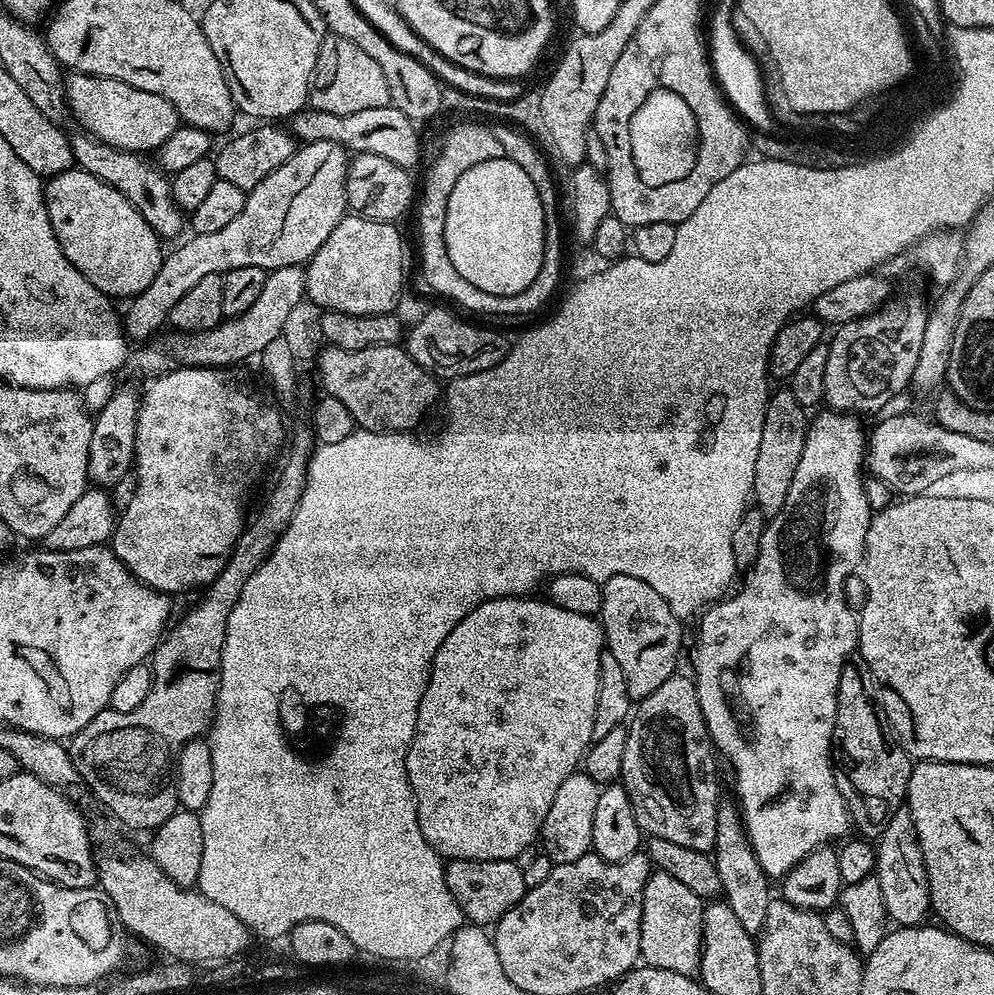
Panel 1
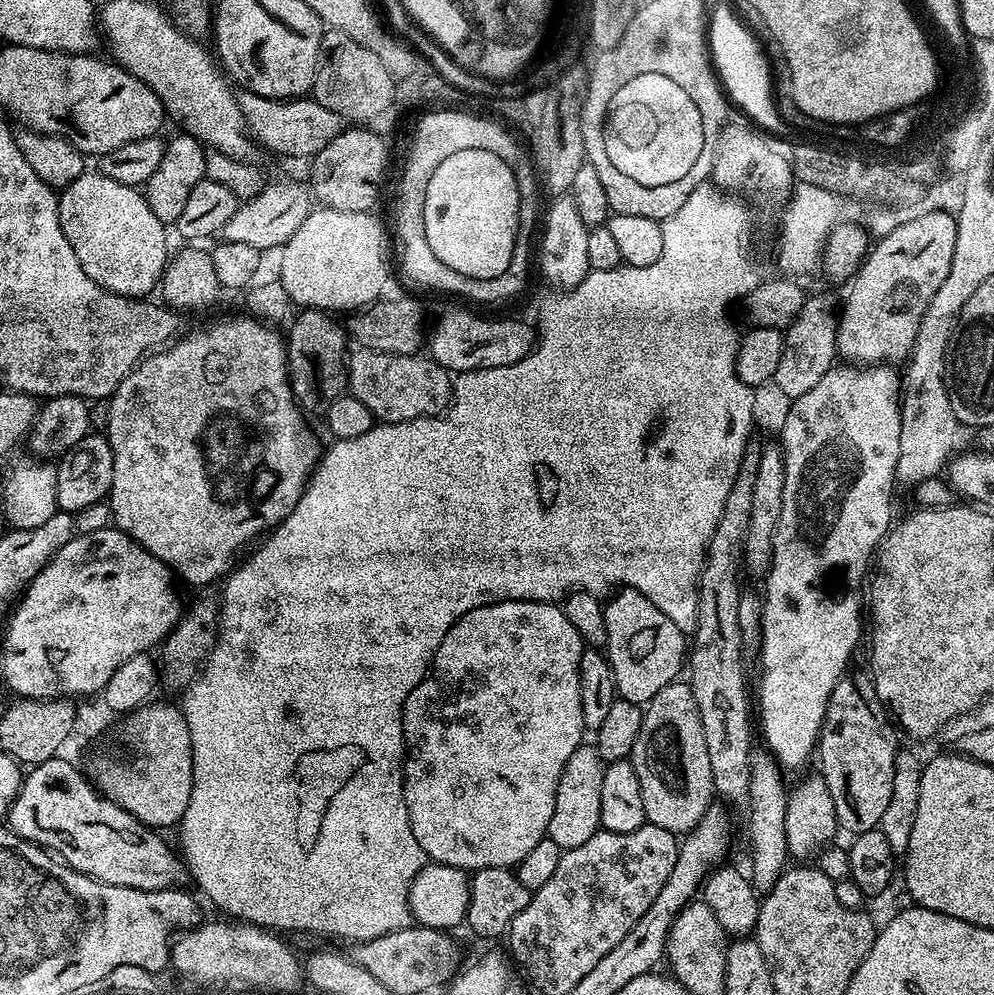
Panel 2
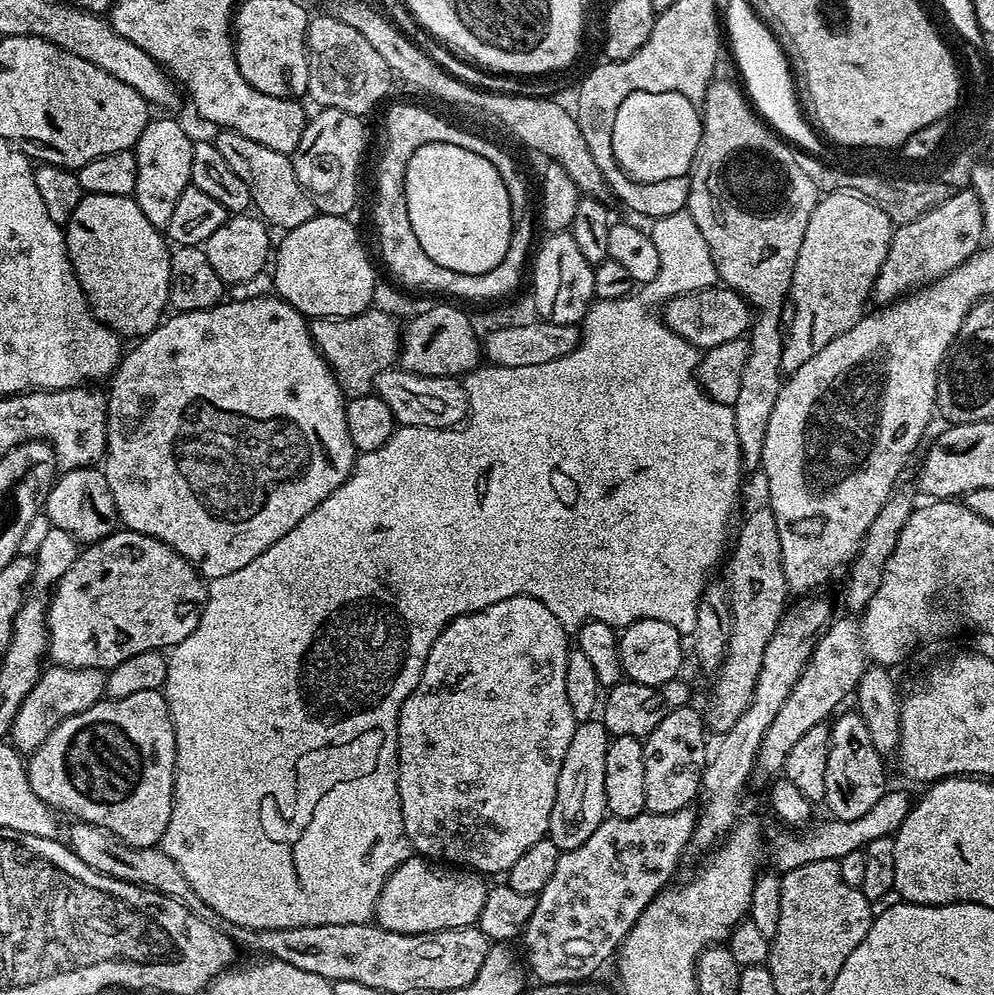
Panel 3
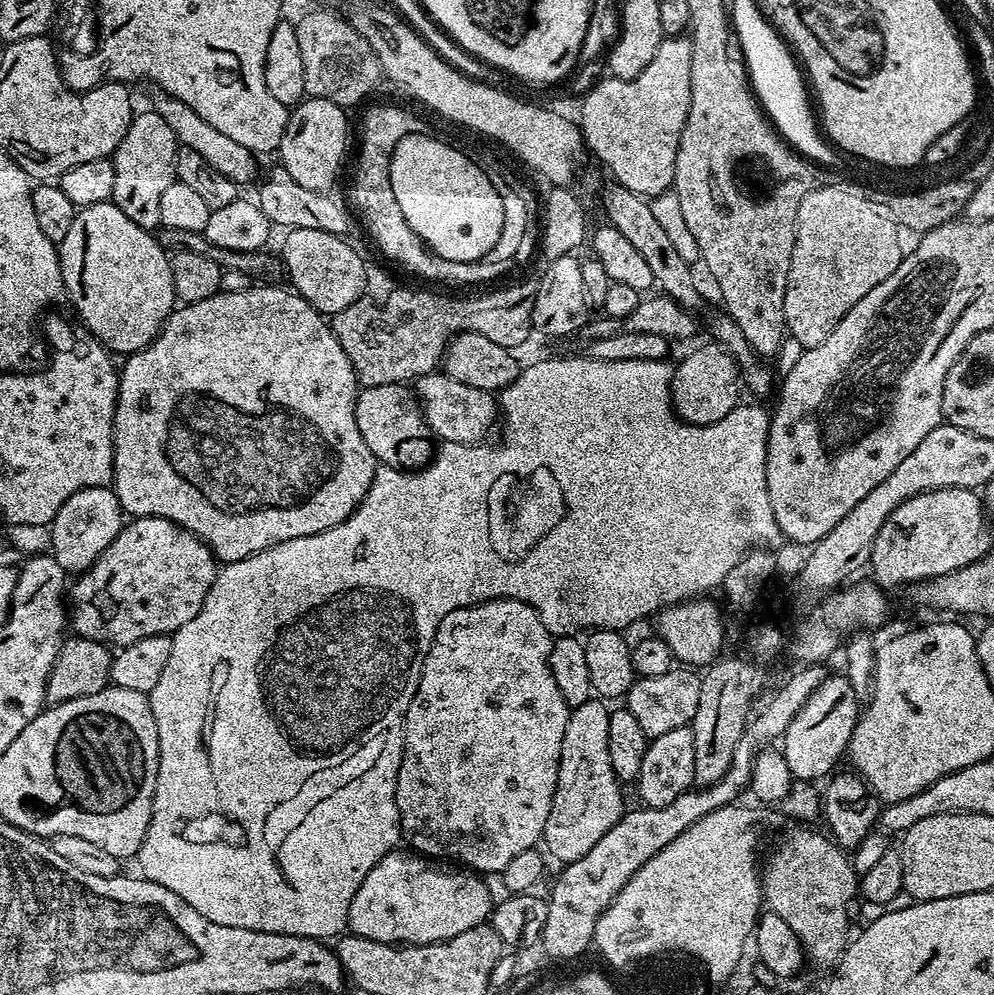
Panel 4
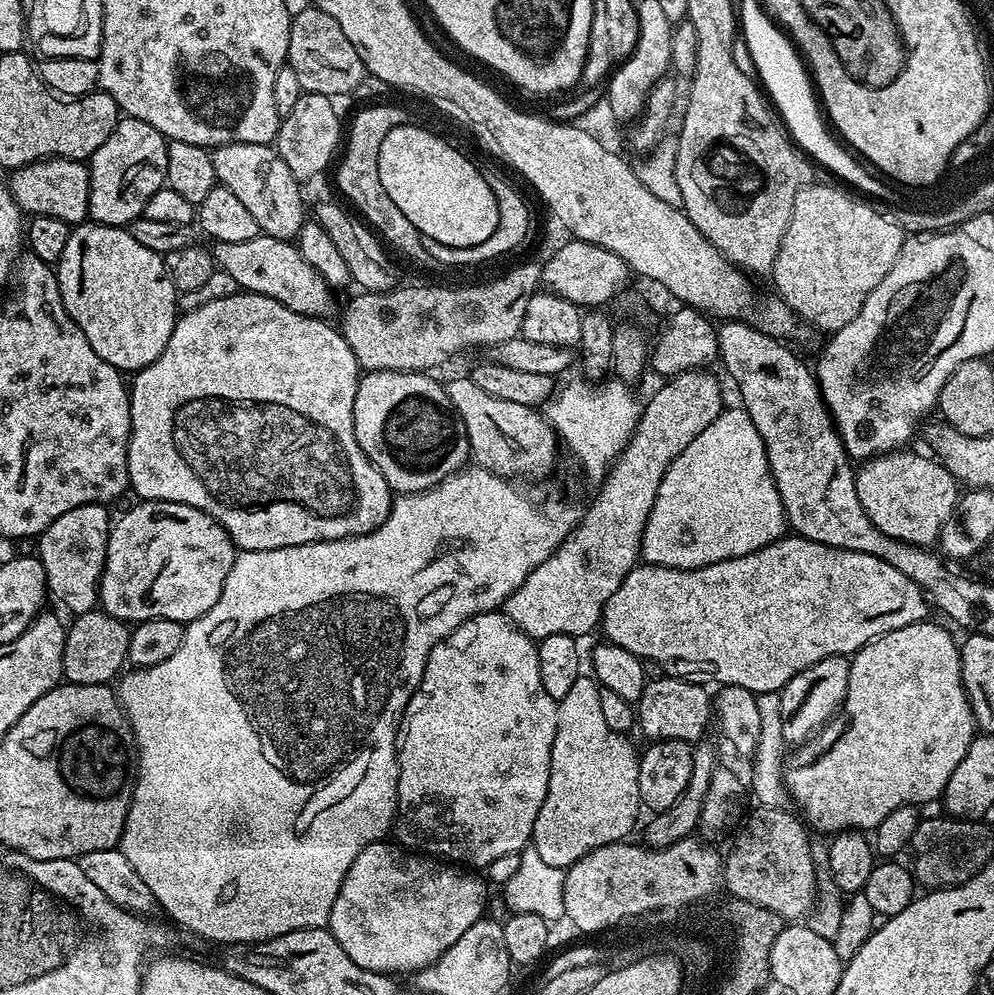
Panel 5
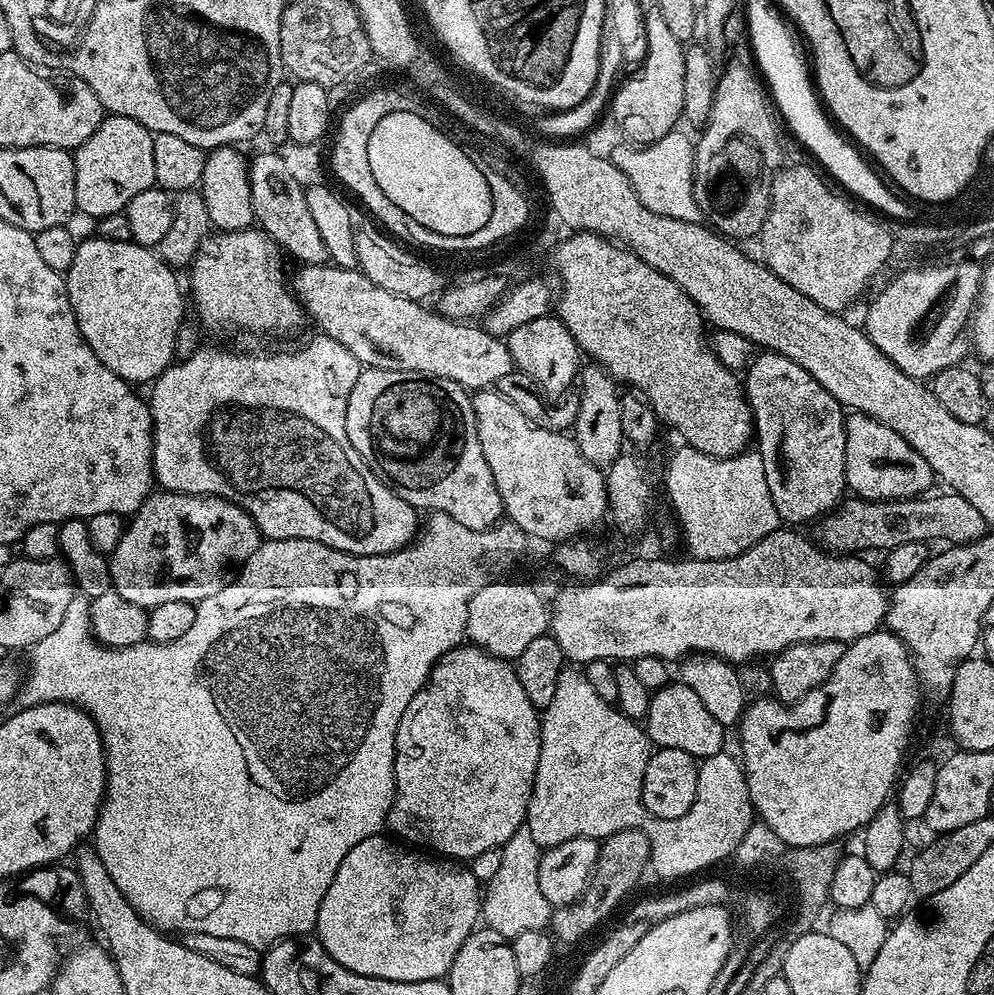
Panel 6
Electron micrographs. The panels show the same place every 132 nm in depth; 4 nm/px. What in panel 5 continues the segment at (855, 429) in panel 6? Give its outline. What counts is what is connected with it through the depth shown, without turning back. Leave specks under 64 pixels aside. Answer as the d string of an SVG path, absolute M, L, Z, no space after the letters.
M908 451L886 452L859 465L856 473L858 502L862 502L866 514L870 514L870 522L874 522L882 534L907 544L932 546L939 541L940 531L957 506L958 481L939 459Z

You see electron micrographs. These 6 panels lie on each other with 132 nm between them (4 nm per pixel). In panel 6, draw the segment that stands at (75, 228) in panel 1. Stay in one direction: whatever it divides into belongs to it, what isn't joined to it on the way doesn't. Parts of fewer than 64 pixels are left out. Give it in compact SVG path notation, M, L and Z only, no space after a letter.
M93 234L89 240L81 239L74 250L74 262L70 262L66 279L70 306L76 315L82 338L86 338L90 350L98 354L107 368L133 386L151 385L173 363L175 338L180 324L186 320L186 296L180 293L176 276L177 273L153 249L143 248L131 240L107 240L102 235Z

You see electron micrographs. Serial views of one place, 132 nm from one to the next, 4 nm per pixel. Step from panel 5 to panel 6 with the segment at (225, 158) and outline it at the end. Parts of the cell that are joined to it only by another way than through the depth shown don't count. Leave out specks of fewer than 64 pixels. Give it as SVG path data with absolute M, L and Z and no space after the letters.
M264 152L261 156L251 157L248 181L255 223L260 231L265 232L289 257L292 255L300 260L296 262L301 265L329 263L326 242L322 242L322 234L318 234L318 226L310 215L310 206L306 206L306 188L290 174L283 155Z

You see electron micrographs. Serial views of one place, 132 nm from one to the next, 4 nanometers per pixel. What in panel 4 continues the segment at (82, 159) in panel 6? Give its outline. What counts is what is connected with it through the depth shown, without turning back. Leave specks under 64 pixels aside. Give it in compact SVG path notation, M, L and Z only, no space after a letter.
M154 110L147 111L137 111L133 115L130 126L126 130L126 138L122 138L122 142L118 142L115 152L110 157L114 166L111 203L116 204L118 210L122 210L122 214L126 214L126 218L130 218L130 222L138 222L138 226L156 230L160 228L158 213L162 207L162 194L166 190L166 186L177 183L176 149L178 141L174 130L170 130L170 126L166 126L166 118L162 118Z

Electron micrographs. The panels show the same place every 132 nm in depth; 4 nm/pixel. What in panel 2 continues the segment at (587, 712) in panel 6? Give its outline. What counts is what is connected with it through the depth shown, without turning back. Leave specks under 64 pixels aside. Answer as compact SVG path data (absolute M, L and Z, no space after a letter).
M581 746L574 750L574 754L570 754L570 762L566 762L566 770L562 770L562 778L558 782L554 815L550 817L547 834L547 839L558 842L562 850L582 846L586 838L601 831L602 774L605 767L605 761L600 759L595 746Z

